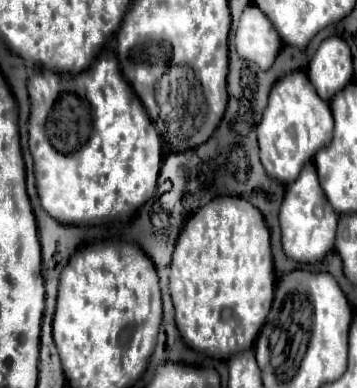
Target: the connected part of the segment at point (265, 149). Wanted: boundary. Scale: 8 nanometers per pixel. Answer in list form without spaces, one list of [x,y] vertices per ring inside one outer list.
[[[295,71],[285,75],[269,95],[267,111],[257,127],[259,135],[259,157],[269,177],[277,179],[283,185],[291,185],[301,167],[315,159],[315,153],[331,143],[333,135],[333,115],[329,103],[323,103],[315,91],[311,91],[311,83],[307,83],[307,75],[303,71]]]

